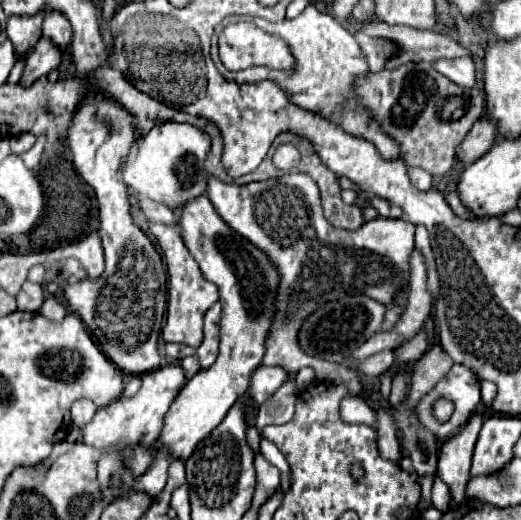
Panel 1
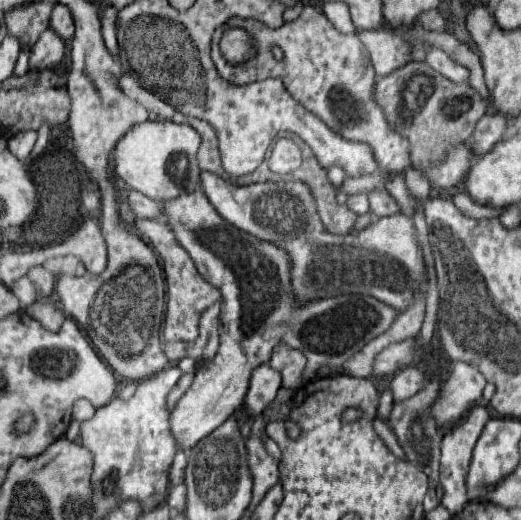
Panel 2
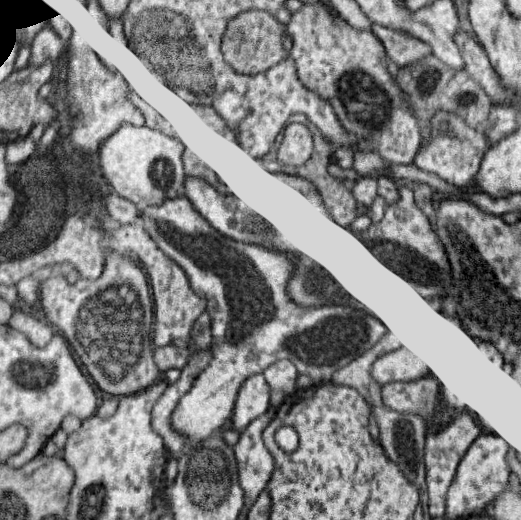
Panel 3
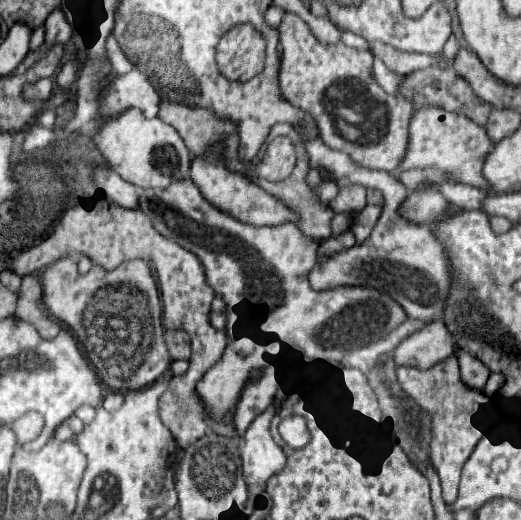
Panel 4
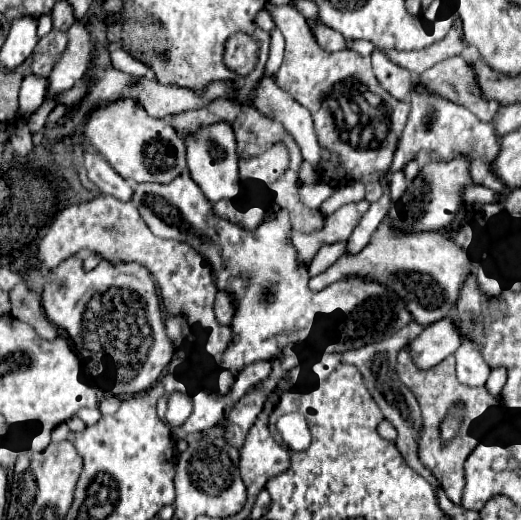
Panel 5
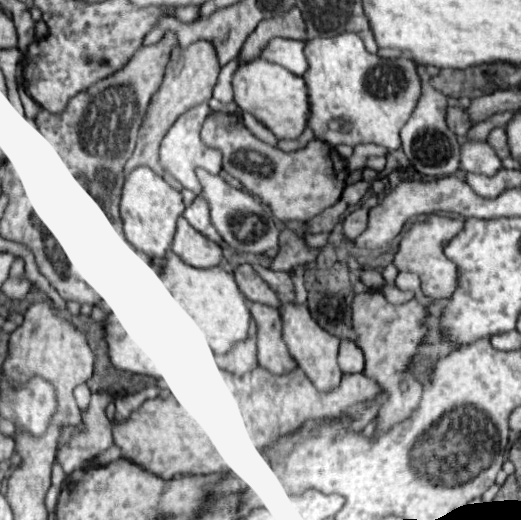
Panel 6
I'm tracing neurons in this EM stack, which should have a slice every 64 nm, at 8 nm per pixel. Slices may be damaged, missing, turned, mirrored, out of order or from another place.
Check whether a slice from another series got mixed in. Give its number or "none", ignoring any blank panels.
6

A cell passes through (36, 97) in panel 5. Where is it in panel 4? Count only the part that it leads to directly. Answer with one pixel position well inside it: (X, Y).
(43, 89)

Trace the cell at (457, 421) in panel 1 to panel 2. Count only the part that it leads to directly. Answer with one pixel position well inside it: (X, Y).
(464, 386)

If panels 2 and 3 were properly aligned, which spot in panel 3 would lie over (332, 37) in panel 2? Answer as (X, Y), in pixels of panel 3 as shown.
(344, 25)

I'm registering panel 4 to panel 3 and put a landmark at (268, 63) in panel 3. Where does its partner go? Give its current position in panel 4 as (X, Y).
(257, 74)

